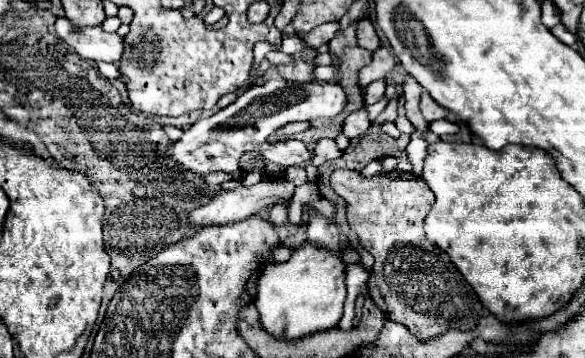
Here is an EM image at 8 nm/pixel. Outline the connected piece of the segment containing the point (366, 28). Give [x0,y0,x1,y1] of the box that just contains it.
[357,19,379,51]

